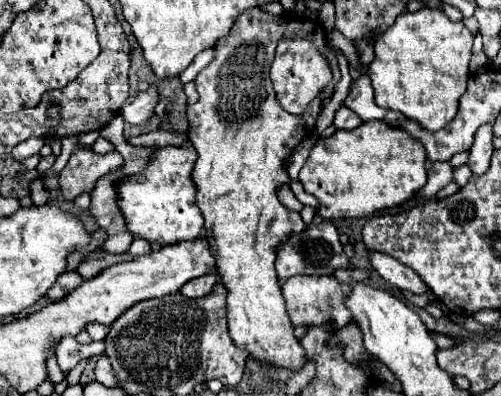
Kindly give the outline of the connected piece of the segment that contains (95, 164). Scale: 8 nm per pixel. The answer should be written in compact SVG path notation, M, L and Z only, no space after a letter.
M76 148L58 178L64 200L72 202L78 194L90 192L98 178L120 170L120 166L124 166L124 160L118 152L108 152L102 156L88 148Z

